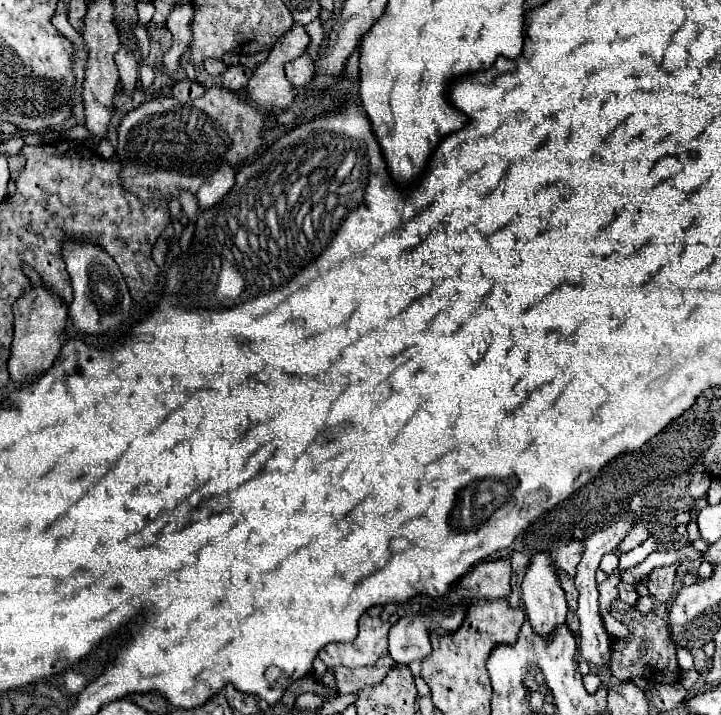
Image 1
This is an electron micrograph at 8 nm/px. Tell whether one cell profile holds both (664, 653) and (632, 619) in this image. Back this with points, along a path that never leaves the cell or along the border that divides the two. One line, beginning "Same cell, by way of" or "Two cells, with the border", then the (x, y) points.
Same cell, by way of (651, 631)

